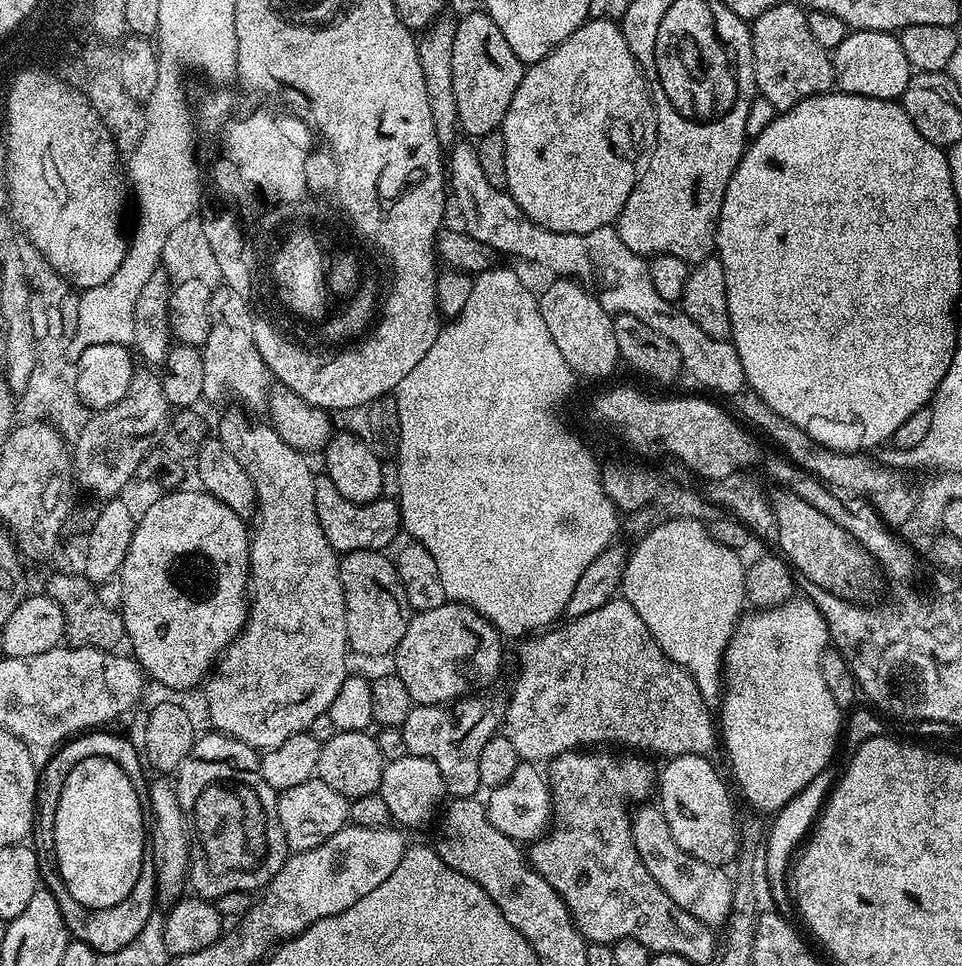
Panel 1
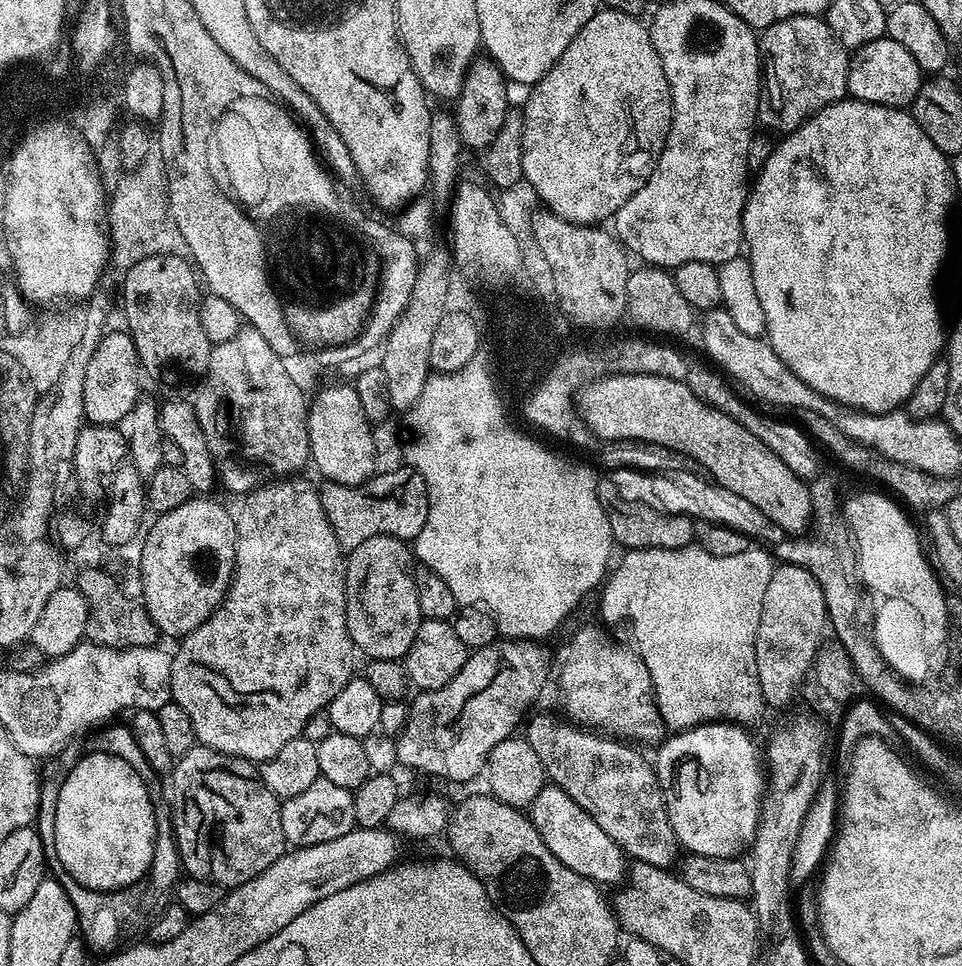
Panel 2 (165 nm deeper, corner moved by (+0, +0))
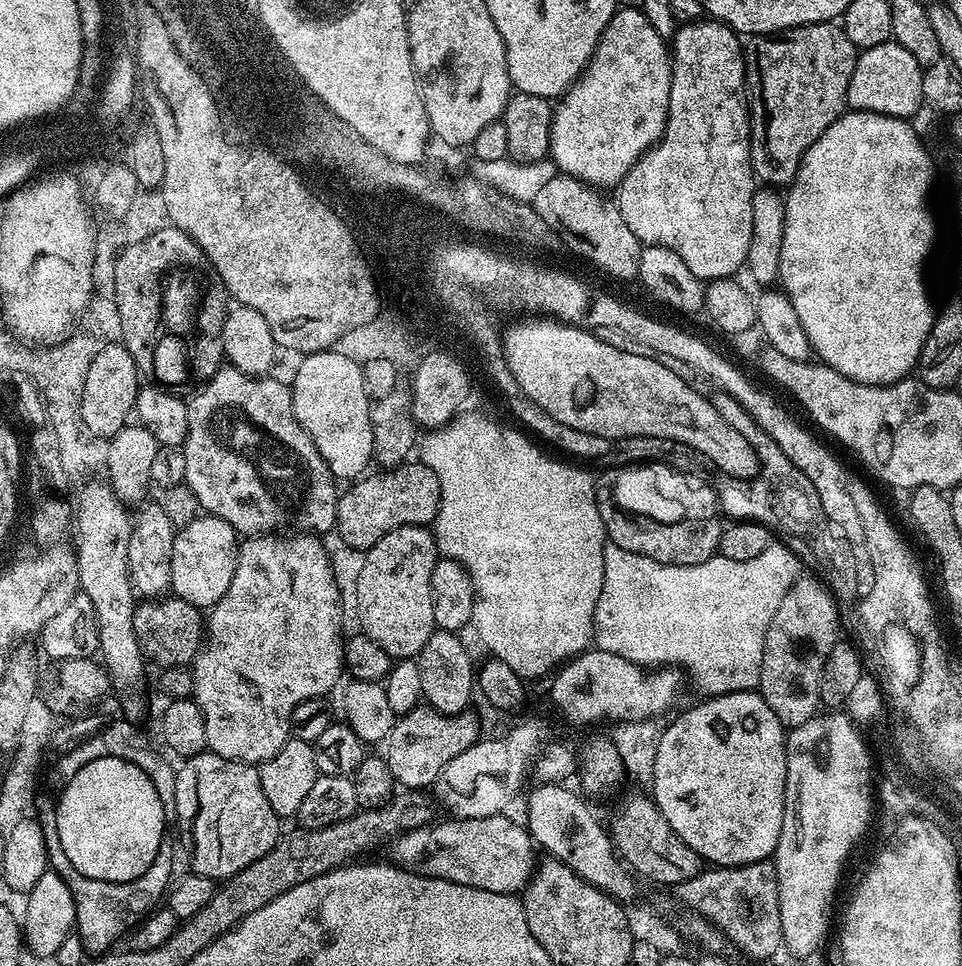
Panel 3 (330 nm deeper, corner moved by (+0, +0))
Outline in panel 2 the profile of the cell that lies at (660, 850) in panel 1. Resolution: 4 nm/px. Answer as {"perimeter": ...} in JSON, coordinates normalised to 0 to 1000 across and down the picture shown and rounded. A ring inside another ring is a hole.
{"perimeter":[[[557,741],[550,744],[547,764],[555,772],[555,781],[565,791],[569,806],[582,816],[649,882],[650,887],[667,894],[679,894],[691,901],[704,893],[709,879],[692,839],[690,820],[682,804],[682,796],[669,788],[665,778],[660,778],[656,769],[637,764],[602,749],[585,747],[581,749],[574,741]]]}

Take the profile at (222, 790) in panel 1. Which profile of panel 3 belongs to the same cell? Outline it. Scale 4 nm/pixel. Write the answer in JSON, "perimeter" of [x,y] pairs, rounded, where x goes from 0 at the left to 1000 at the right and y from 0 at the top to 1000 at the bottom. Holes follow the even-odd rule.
{"perimeter":[[[219,776],[194,784],[188,791],[191,792],[186,792],[183,800],[184,845],[181,853],[183,857],[187,856],[187,865],[195,877],[199,902],[226,913],[235,912],[256,901],[260,892],[268,892],[272,884],[285,877],[293,864],[292,846],[281,839],[281,830],[277,830],[277,822],[272,822],[269,794],[252,791],[247,787],[236,787]]]}

